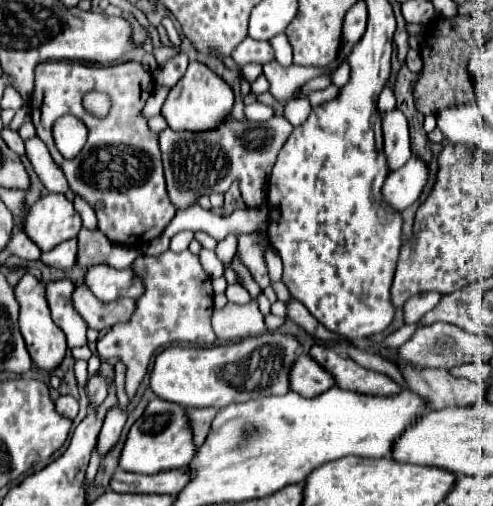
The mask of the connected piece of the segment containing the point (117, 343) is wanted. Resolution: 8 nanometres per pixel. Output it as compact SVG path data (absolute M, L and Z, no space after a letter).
M165 251L157 257L139 255L133 261L131 269L135 271L137 277L141 277L145 291L135 301L133 315L127 321L113 325L97 341L97 353L101 357L115 357L125 365L125 393L129 401L135 397L157 347L175 341L207 347L217 341L211 327L211 315L213 315L211 277L201 269L197 255L193 255L191 251L181 253Z

